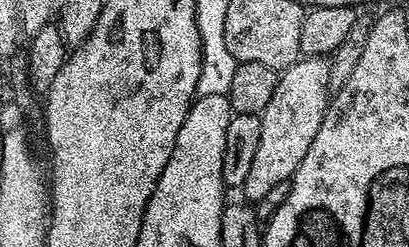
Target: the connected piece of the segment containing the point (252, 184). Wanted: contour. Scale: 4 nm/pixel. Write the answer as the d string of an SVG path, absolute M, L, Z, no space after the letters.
M305 56L278 75L275 94L271 94L271 102L259 113L259 146L243 185L246 201L258 202L271 190L288 185L293 179L299 162L303 162L307 150L311 150L311 142L315 142L315 134L319 134L330 99L328 59Z

